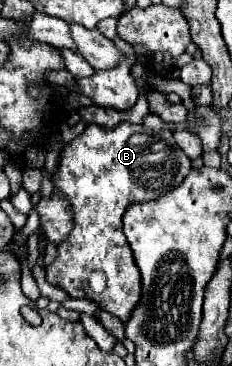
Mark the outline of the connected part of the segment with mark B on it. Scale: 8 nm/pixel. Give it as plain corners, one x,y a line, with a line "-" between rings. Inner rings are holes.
121,122
115,128
87,124
87,128
59,154
59,162
53,174
55,192
65,196
73,210
73,232
59,242
57,258
51,266
47,266
47,282
63,288
71,298
87,298
99,304
101,310
113,314
121,322
131,318
135,304
139,304
141,284
139,284
139,268
135,268
135,258
131,256
131,248
123,236
122,217
125,208
133,202
153,200
175,186
179,186
191,170
191,160
185,152
175,144
173,134
169,130
151,130
143,128
143,124

